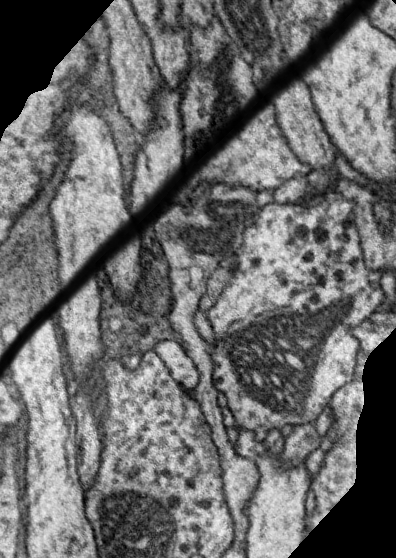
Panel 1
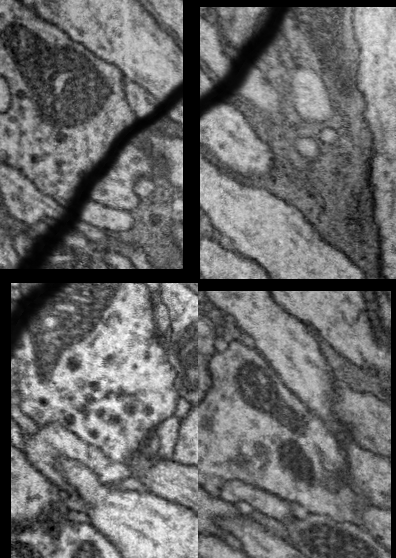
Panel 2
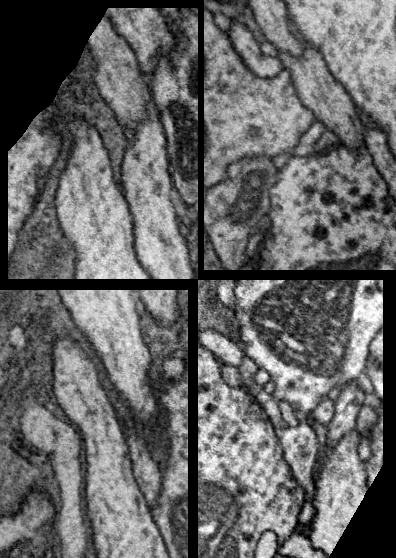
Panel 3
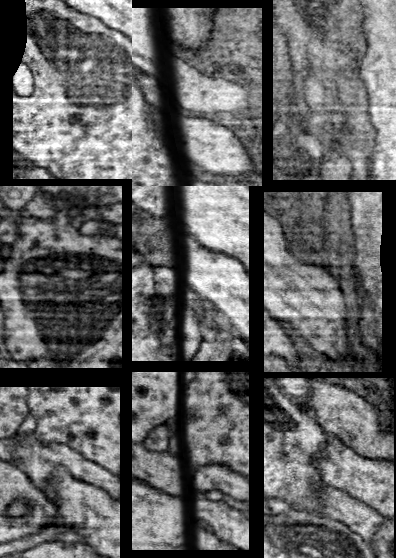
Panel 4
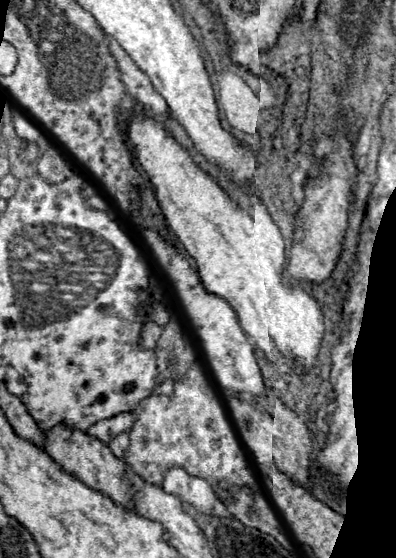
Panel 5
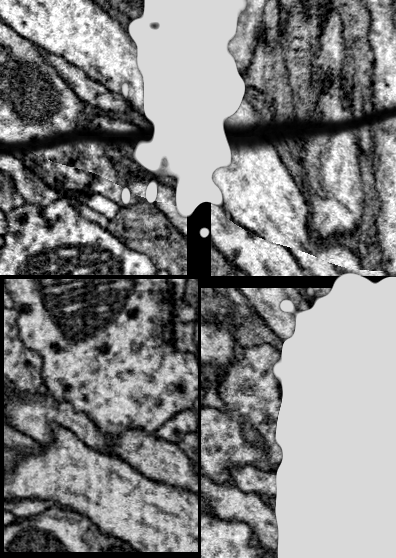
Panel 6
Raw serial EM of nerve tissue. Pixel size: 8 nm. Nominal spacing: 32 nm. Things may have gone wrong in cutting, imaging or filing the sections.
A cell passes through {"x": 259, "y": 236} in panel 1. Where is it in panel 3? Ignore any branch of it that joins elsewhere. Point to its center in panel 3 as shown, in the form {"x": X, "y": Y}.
{"x": 328, "y": 260}

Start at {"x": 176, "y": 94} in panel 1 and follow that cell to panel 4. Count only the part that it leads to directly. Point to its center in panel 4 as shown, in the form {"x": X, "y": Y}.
{"x": 223, "y": 281}

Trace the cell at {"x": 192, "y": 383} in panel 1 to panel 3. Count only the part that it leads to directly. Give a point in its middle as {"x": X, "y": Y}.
{"x": 226, "y": 349}

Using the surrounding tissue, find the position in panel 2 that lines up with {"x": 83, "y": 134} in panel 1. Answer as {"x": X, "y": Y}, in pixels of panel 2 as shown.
{"x": 384, "y": 352}

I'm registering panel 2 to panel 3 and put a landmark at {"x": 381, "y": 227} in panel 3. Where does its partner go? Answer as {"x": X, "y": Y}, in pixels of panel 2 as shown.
{"x": 55, "y": 392}

